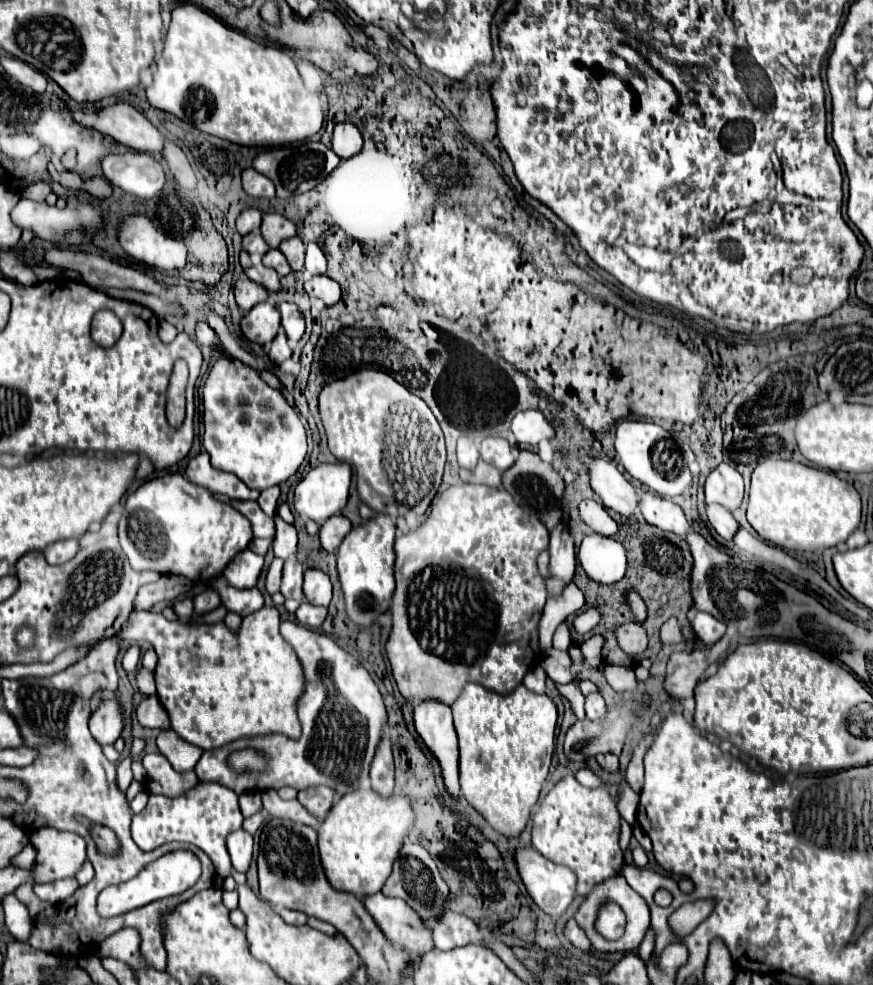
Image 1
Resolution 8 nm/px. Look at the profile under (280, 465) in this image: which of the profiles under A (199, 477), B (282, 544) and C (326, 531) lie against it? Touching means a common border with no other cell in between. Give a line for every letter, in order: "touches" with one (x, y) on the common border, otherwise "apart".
A: touches (229, 472)
B: apart
C: apart

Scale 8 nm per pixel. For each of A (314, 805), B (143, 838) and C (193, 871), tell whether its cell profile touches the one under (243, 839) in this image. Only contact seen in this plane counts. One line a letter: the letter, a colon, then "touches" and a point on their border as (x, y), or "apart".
A: apart
B: touches (227, 849)
C: apart

